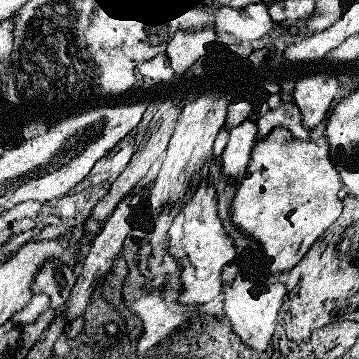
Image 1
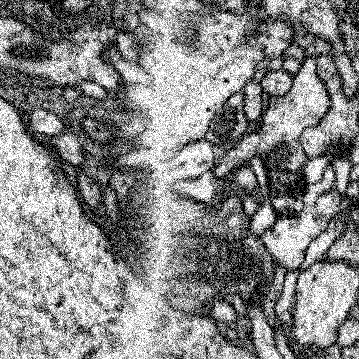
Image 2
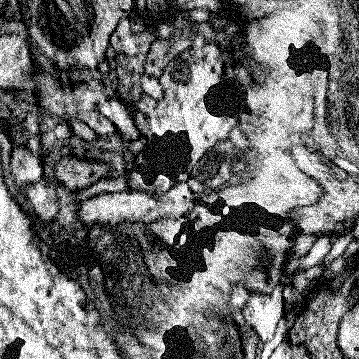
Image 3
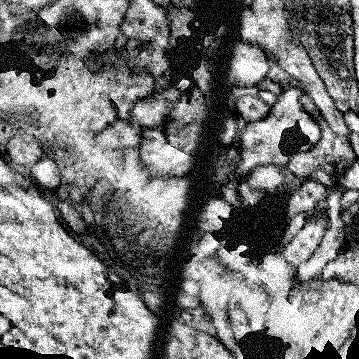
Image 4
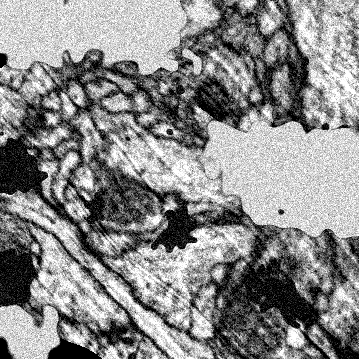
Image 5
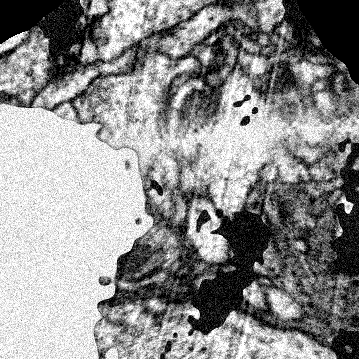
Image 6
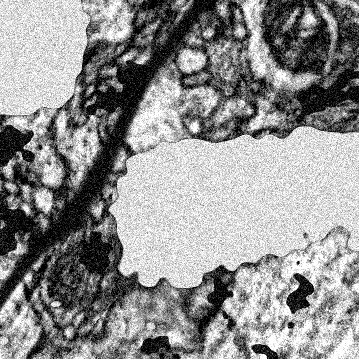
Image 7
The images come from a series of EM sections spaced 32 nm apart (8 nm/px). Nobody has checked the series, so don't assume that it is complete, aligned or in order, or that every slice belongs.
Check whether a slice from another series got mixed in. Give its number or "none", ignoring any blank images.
1

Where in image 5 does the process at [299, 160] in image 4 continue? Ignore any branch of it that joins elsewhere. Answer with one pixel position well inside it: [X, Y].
[67, 285]

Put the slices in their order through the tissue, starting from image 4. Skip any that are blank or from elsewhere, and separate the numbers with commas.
4, 2, 3, 7, 6, 5

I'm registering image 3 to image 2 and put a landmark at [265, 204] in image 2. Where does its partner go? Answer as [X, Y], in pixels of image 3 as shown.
[236, 278]

